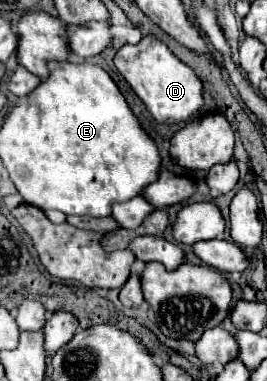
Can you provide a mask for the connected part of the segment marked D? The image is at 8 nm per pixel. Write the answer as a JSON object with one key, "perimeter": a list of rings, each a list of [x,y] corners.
{"perimeter":[[[156,35],[142,37],[136,45],[124,45],[114,55],[114,65],[122,73],[122,77],[130,83],[130,87],[136,91],[136,95],[144,101],[152,117],[160,123],[166,123],[168,119],[188,121],[192,115],[196,115],[202,107],[202,81],[196,77],[194,69],[184,65],[168,47],[164,41],[160,41]]]}

